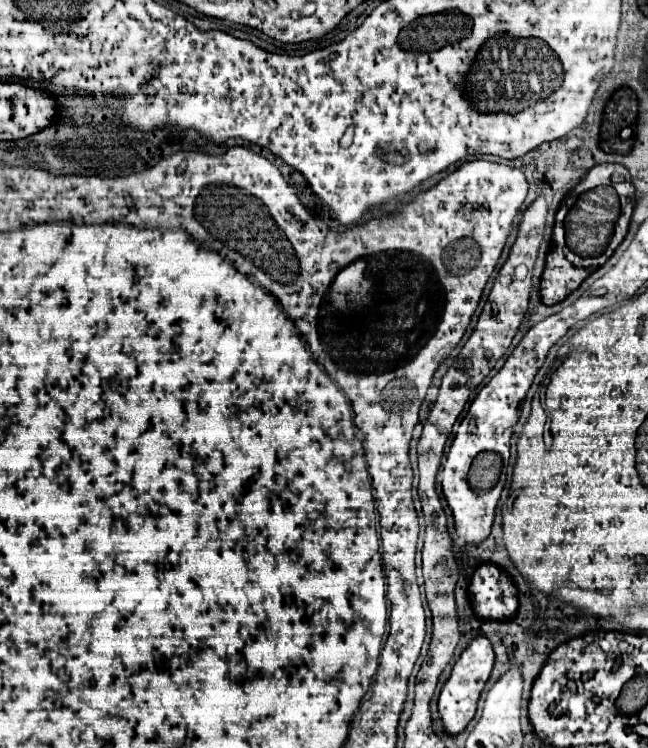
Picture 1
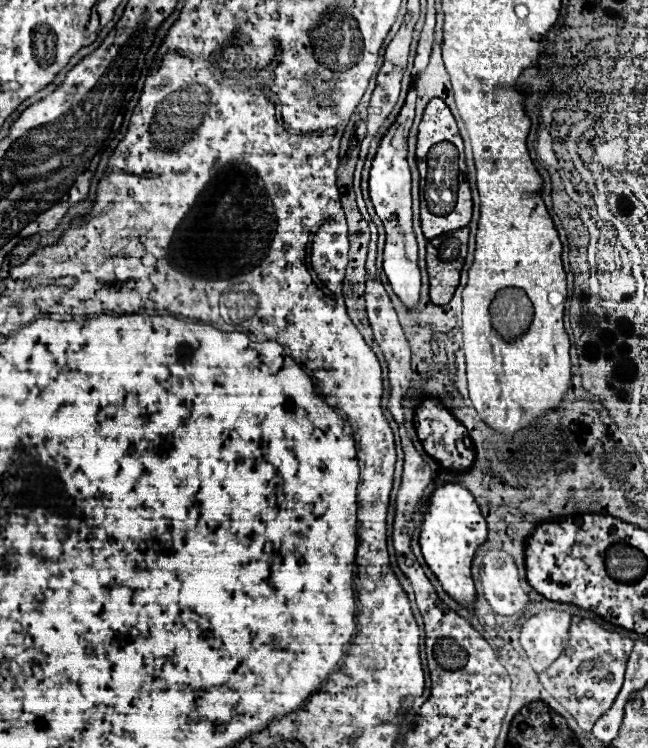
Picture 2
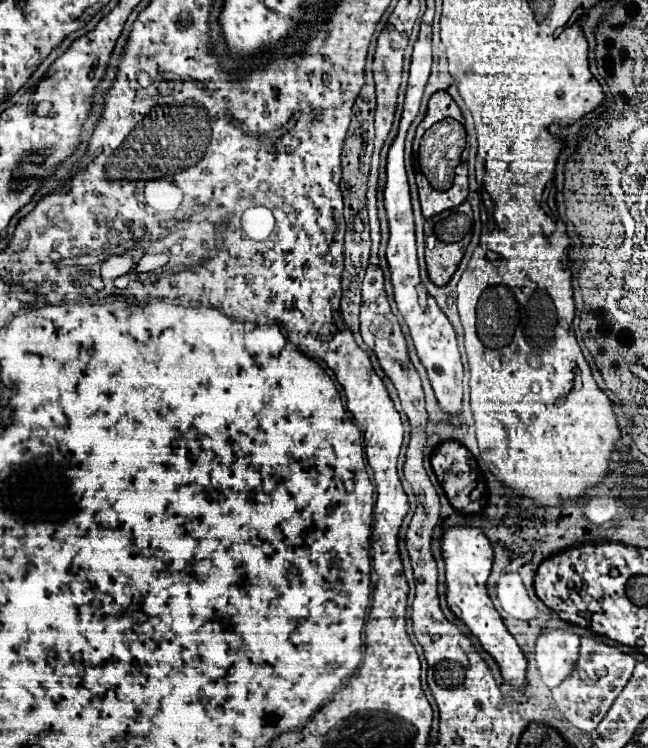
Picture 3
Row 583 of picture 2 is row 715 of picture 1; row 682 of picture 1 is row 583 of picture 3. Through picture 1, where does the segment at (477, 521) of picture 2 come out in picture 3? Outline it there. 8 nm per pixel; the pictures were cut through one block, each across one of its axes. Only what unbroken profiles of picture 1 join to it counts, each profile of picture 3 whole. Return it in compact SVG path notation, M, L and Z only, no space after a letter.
M450 526L442 534L442 558L446 568L446 600L450 610L470 628L470 632L480 640L484 650L496 658L504 680L508 680L516 688L526 686L526 658L518 648L516 640L508 634L500 614L492 606L492 600L486 592L486 580L492 568L490 540L478 528Z

